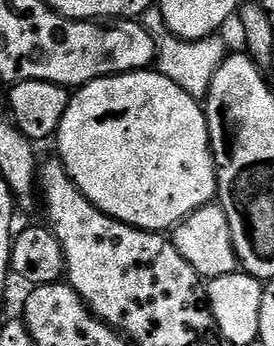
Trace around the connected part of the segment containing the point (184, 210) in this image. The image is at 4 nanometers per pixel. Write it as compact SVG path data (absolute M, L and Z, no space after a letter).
M159 69L135 70L129 74L115 74L109 78L99 78L79 87L69 97L66 116L62 116L62 124L56 129L54 143L58 153L58 161L64 165L70 180L85 196L102 212L111 218L125 222L127 226L137 226L139 230L153 232L168 232L180 225L184 219L191 216L198 208L209 205L217 197L216 189L216 159L212 157L212 141L208 135L208 115L205 107L197 99L191 98L174 80L170 80Z

